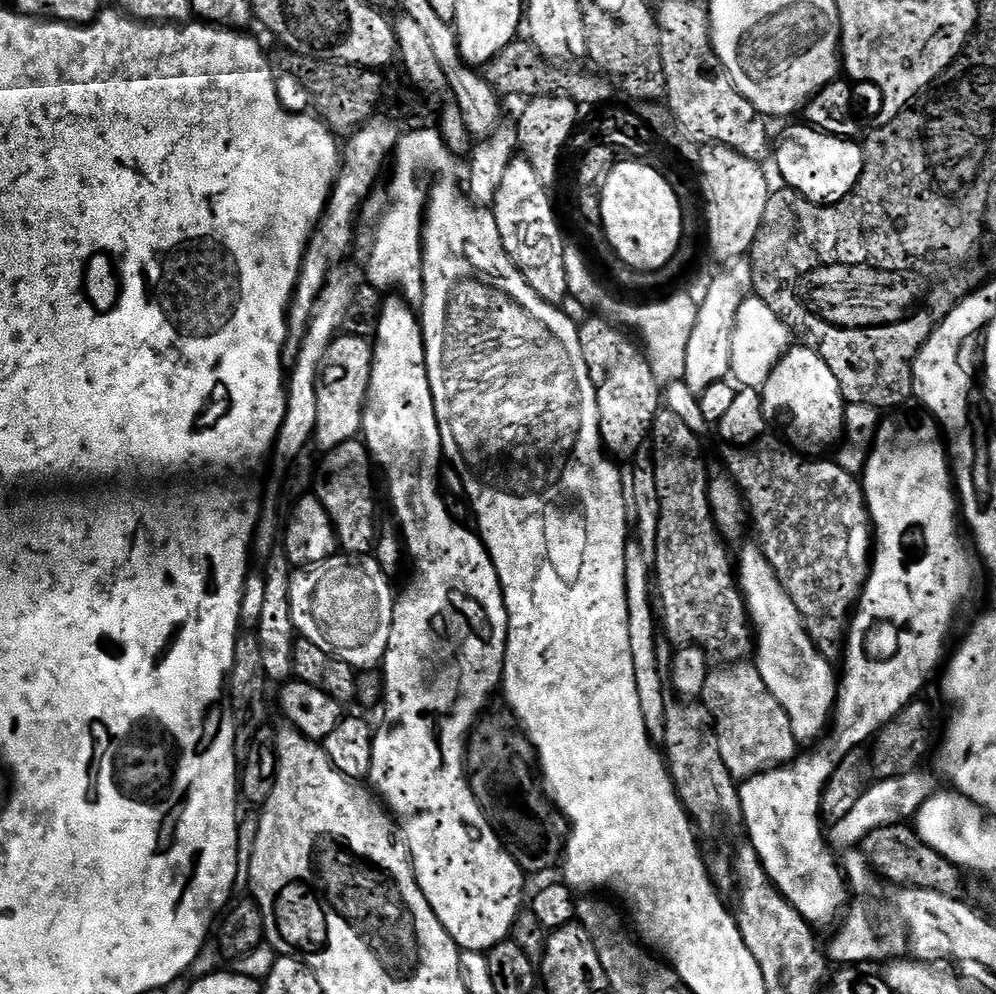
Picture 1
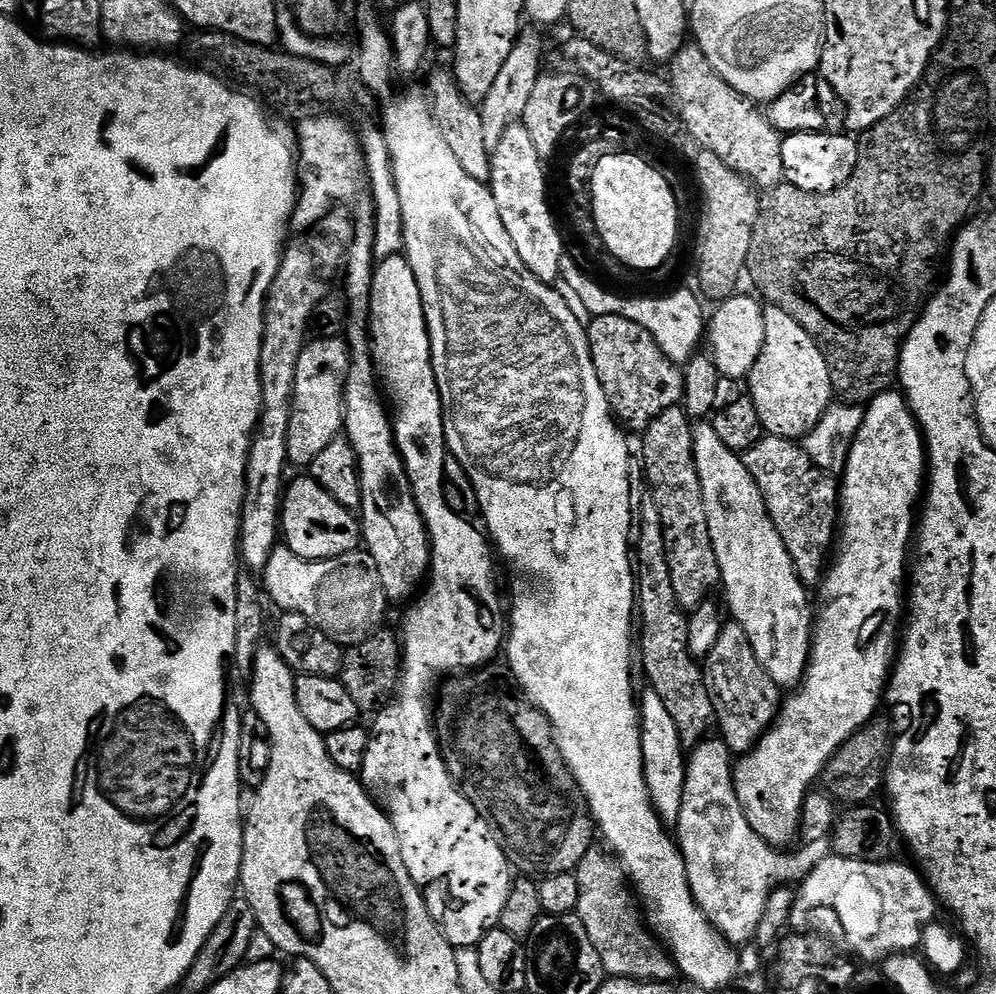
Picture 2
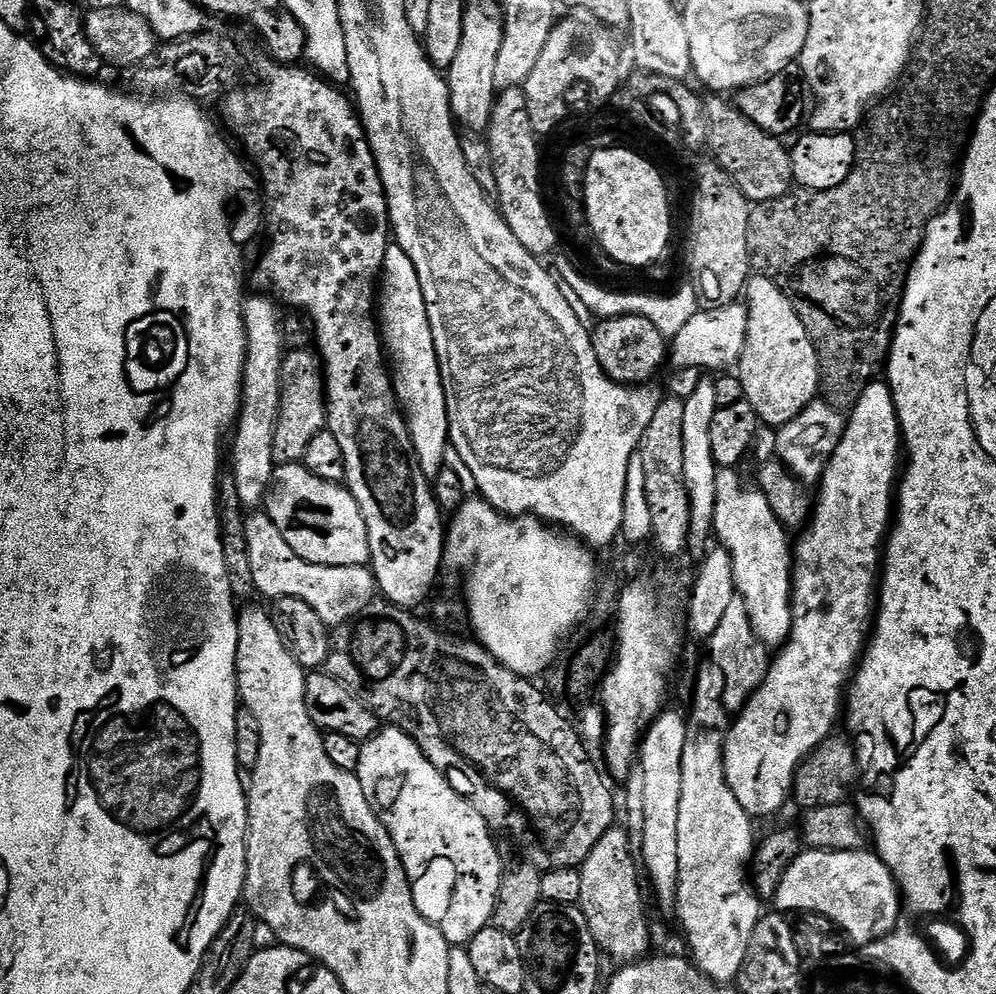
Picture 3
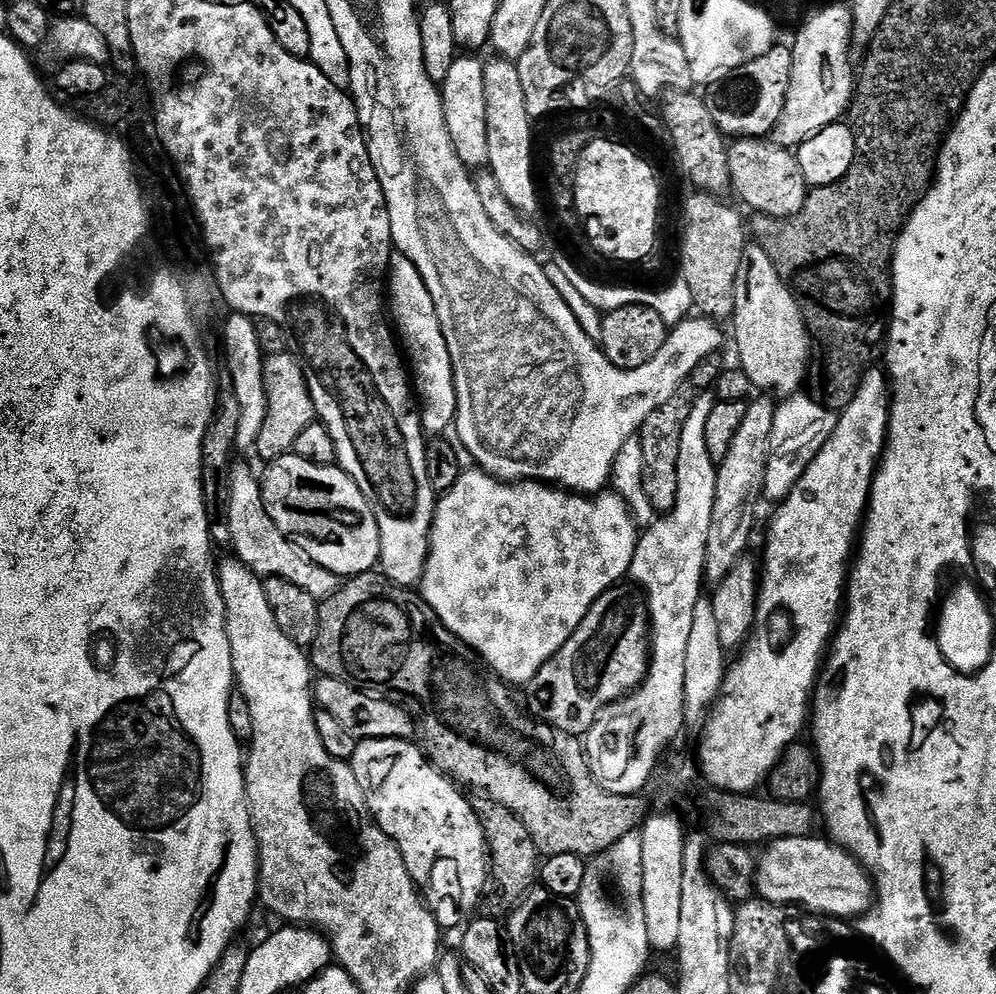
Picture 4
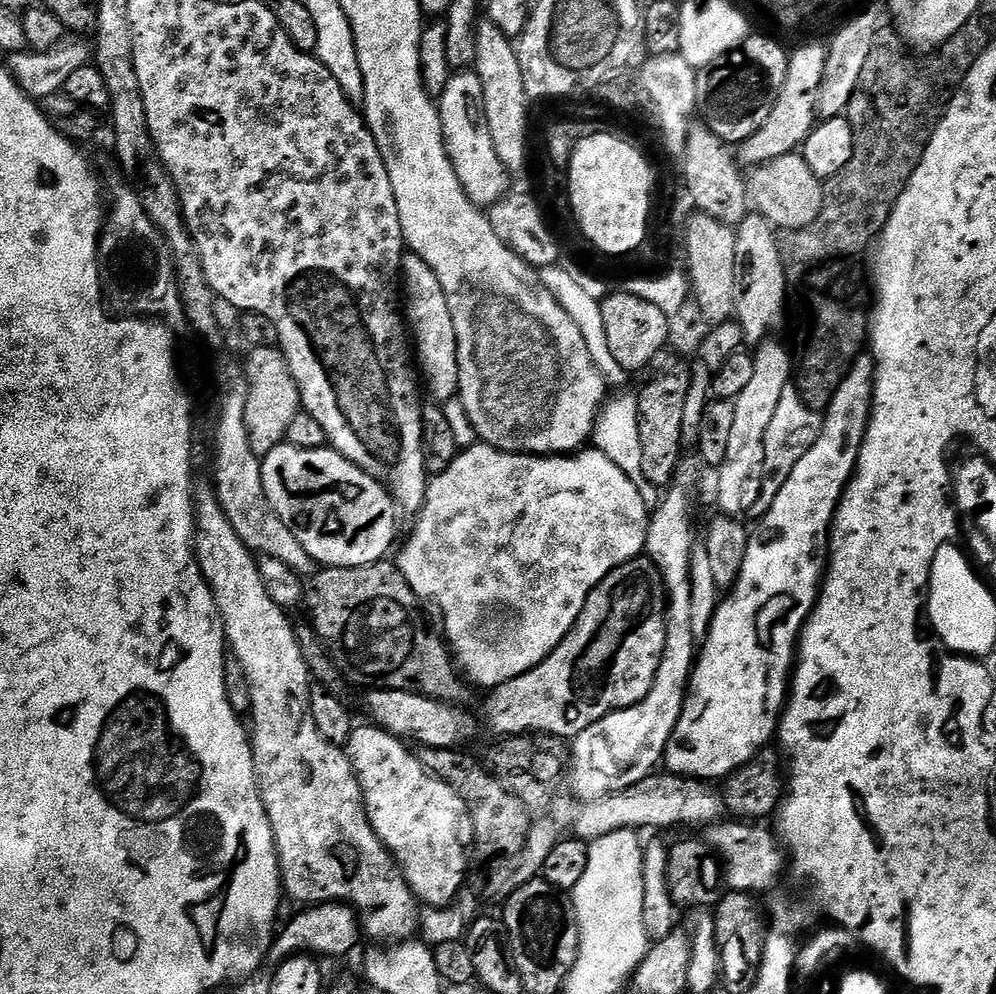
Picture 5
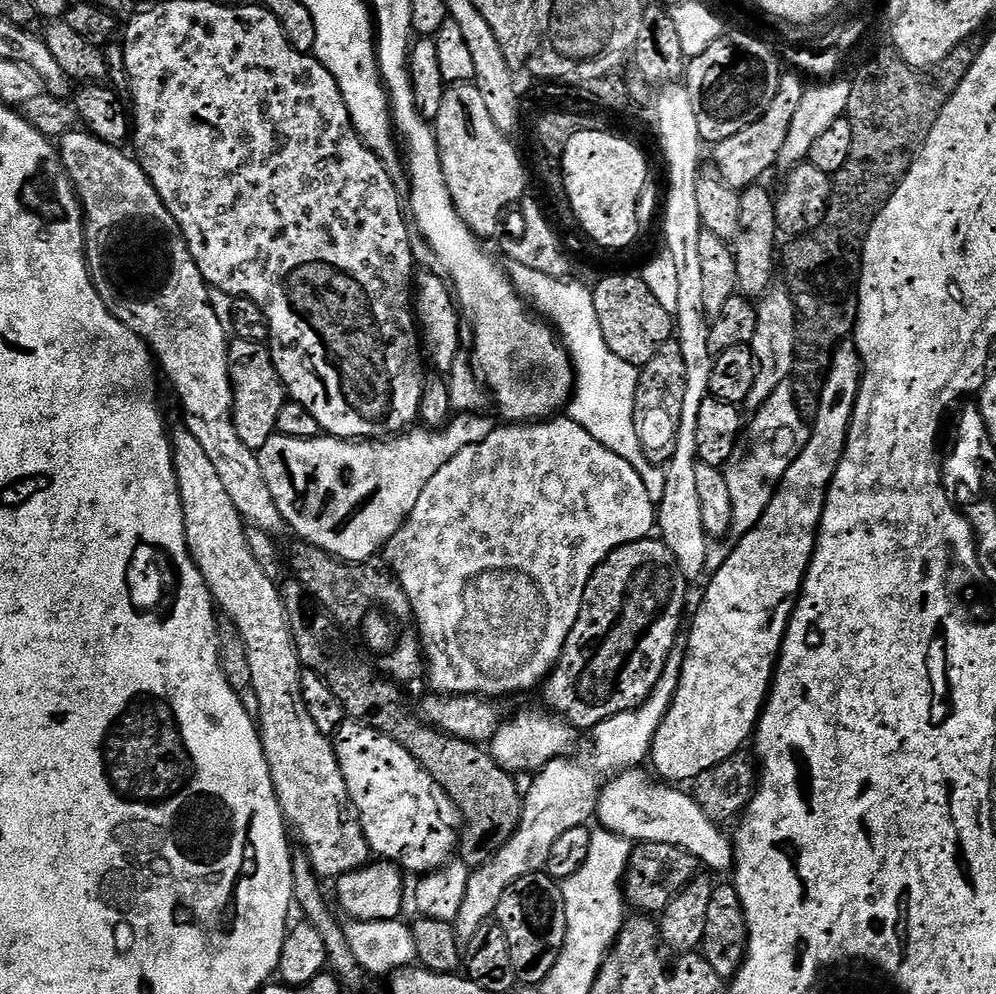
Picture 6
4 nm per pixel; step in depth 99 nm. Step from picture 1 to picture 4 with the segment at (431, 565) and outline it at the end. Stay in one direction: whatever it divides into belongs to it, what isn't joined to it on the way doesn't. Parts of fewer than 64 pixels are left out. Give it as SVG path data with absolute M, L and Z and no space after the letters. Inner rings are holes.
M393 255L388 263L386 277L386 300L390 305L390 320L395 335L406 353L410 365L410 376L414 381L414 392L418 397L420 423L425 433L444 434L456 422L456 391L454 390L454 366L450 362L450 346L442 334L442 322L438 322L438 310L434 308L434 298L418 274L418 266L410 258ZM361 740L350 763L354 778L358 778L358 786L362 786L373 820L398 846L404 856L406 870L436 923L444 930L459 929L473 915L472 907L479 902L484 883L489 883L488 845L484 843L484 831L472 808L472 800L464 797L465 793L443 772L439 772L427 755L414 745L412 740Z

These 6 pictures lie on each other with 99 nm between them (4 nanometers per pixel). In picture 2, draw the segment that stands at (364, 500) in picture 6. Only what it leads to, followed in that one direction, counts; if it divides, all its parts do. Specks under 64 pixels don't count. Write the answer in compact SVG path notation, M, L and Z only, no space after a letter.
M310 476L287 485L281 505L281 531L285 545L301 558L312 561L333 559L355 551L362 540L359 519Z

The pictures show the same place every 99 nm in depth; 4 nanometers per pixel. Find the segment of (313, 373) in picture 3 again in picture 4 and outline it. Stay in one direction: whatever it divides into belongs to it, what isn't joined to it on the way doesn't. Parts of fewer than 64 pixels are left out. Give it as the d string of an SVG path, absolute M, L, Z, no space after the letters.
M291 351L265 356L264 381L266 382L268 409L266 410L266 422L262 425L262 432L258 434L258 446L256 447L255 455L257 457L261 456L264 462L271 462L280 456L291 453L294 441L298 439L298 434L302 434L302 430L306 430L306 426L314 423L317 415L312 395L308 389L308 383L304 377L304 365L300 363L299 359Z

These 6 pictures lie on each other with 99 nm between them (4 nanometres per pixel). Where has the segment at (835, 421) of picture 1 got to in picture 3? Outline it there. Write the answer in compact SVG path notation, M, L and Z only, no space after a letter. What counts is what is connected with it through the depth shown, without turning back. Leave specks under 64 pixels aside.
M749 275L742 300L748 309L746 342L738 361L744 399L754 406L761 425L769 424L772 430L779 430L817 399L820 392L818 354L790 298L778 290L770 277Z

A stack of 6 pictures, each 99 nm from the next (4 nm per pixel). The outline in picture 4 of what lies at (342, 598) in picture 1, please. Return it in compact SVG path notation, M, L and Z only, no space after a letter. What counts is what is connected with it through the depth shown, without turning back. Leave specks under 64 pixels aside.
M241 462L233 463L230 482L230 506L227 517L230 518L231 549L235 557L243 562L253 573L261 578L281 576L287 581L301 586L317 600L333 596L340 588L341 579L333 572L318 566L300 551L297 546L276 526L263 501L261 477L252 473Z

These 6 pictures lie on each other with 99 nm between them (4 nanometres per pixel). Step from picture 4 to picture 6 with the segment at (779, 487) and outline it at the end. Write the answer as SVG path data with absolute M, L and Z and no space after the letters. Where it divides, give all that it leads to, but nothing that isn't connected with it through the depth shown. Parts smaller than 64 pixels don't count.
M788 382L778 386L774 390L774 394L766 399L765 404L754 412L752 418L753 420L750 420L750 428L752 424L752 445L748 448L748 457L745 460L737 459L726 472L728 485L730 486L730 502L732 503L731 535L736 538L745 536L760 521L762 514L770 506L776 488L782 482L786 470L790 470L794 458L798 458L798 454L802 454L810 431L809 421L802 418L802 414L796 405L796 395L791 383Z

